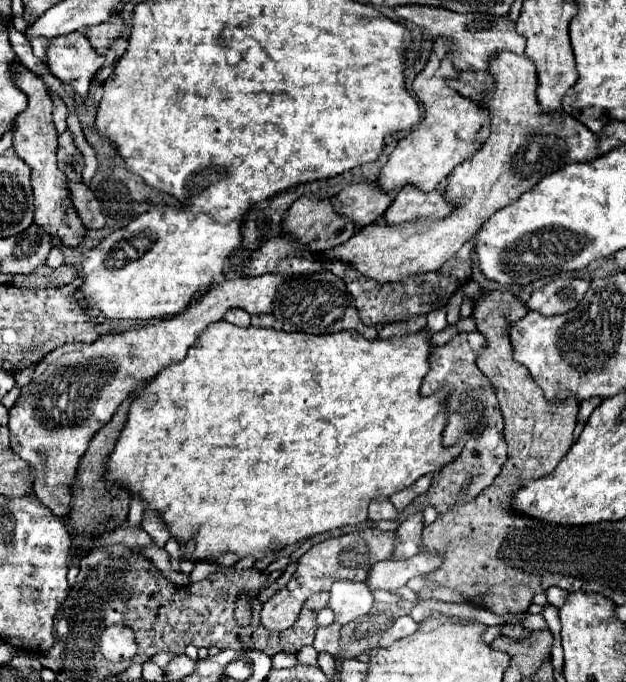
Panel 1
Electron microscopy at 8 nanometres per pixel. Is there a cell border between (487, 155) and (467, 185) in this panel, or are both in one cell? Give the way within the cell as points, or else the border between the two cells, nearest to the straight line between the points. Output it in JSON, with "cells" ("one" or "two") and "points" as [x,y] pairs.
{"cells":"one","points":[[484,173]]}

